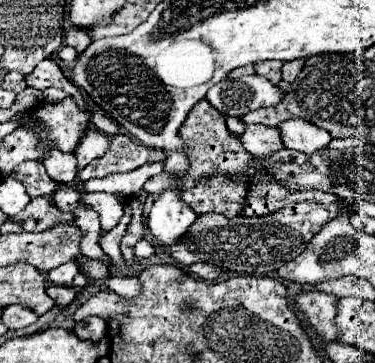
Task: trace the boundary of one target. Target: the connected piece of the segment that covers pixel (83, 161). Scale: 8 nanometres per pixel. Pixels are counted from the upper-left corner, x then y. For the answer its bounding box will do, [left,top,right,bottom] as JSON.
[74,128,109,171]

